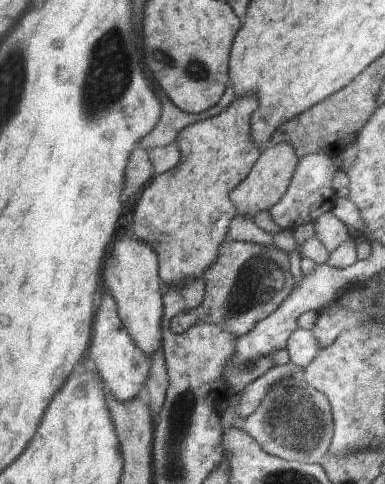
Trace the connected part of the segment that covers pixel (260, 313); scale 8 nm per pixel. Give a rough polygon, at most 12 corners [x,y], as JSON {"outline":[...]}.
{"outline":[[226,239],[200,309],[172,319],[252,332],[295,287],[289,254]]}

